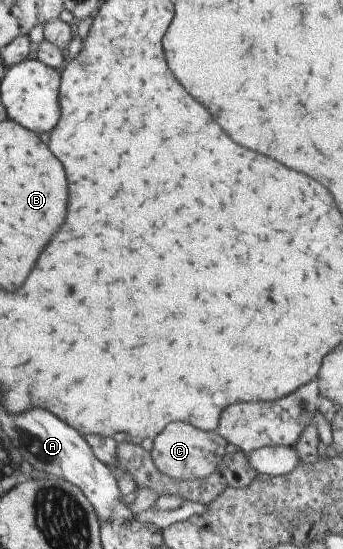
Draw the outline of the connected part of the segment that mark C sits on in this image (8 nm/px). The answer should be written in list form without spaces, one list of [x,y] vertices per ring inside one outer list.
[[[172,422],[156,435],[152,443],[149,454],[156,469],[179,482],[205,478],[218,469],[227,441],[216,433],[199,430],[189,423]]]

